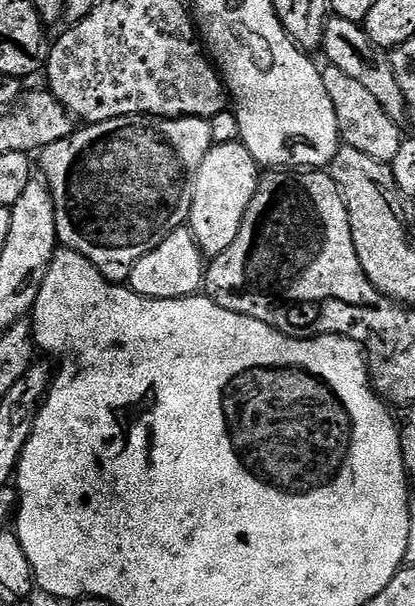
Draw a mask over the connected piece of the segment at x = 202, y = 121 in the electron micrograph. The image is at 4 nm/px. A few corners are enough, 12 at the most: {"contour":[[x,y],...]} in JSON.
{"contour":[[200,116],[41,149],[59,241],[106,280],[189,221]]}

